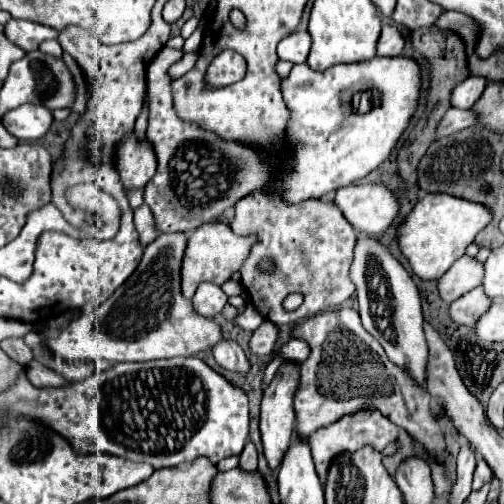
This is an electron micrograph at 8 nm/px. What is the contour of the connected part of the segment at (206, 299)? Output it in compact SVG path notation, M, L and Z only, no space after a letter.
M201 284L193 296L193 310L203 316L203 318L213 318L217 316L223 306L227 304L225 292L217 284Z

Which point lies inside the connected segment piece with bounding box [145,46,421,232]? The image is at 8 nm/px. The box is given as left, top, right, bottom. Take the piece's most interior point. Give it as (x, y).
(344, 122)

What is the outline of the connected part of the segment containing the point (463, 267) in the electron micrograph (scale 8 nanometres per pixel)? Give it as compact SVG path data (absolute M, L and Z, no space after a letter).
M463 256L437 280L437 290L441 300L451 304L471 288L477 288L479 280L483 280L483 264L471 256Z

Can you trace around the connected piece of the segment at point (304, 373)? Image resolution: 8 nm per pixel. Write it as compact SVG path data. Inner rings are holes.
M353 308L327 310L307 318L291 330L291 338L305 340L311 354L299 364L299 386L293 398L295 432L307 438L321 426L337 422L345 414L375 408L393 424L405 428L427 452L429 458L445 462L445 438L441 424L431 416L429 394L409 374L387 360L381 344L363 328Z

